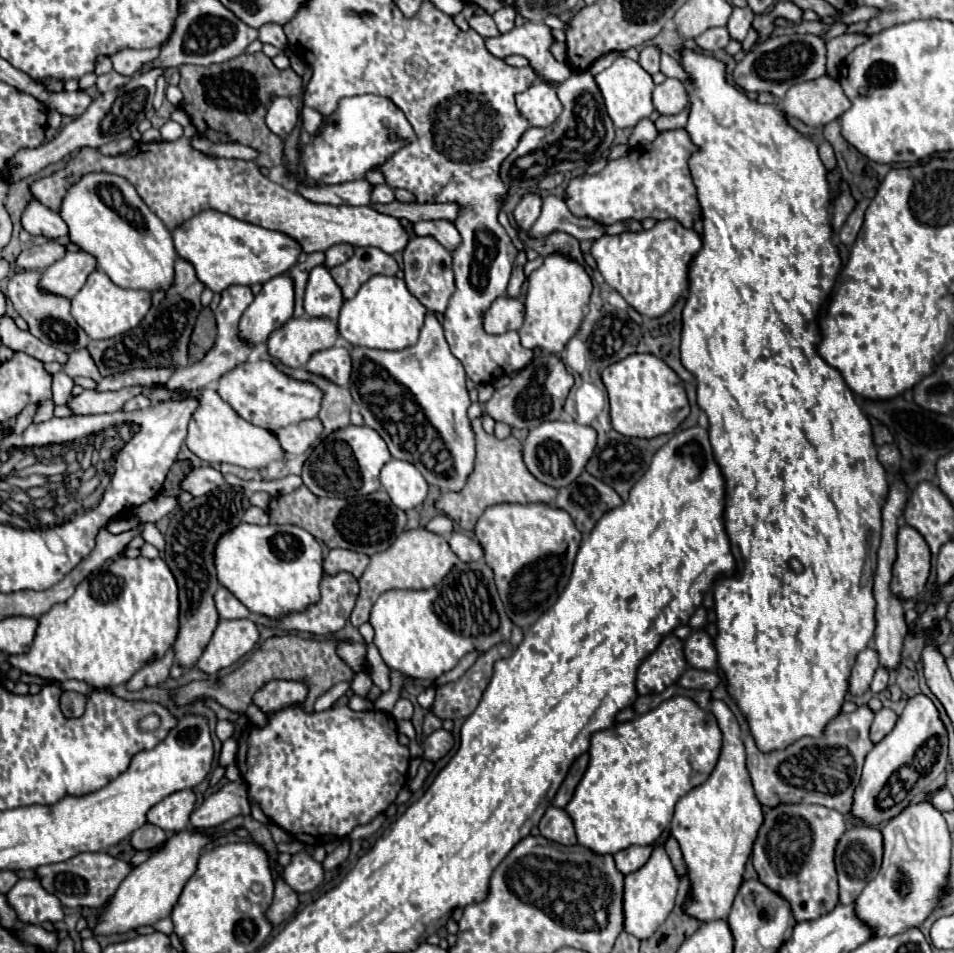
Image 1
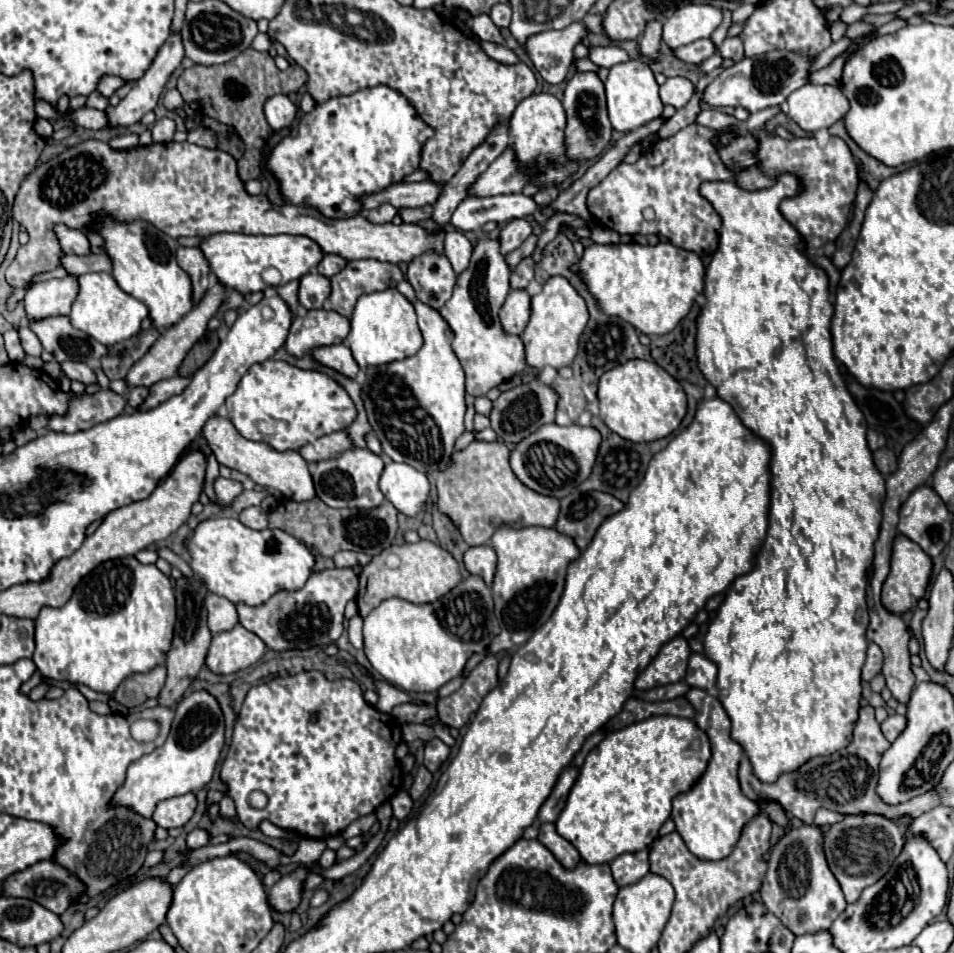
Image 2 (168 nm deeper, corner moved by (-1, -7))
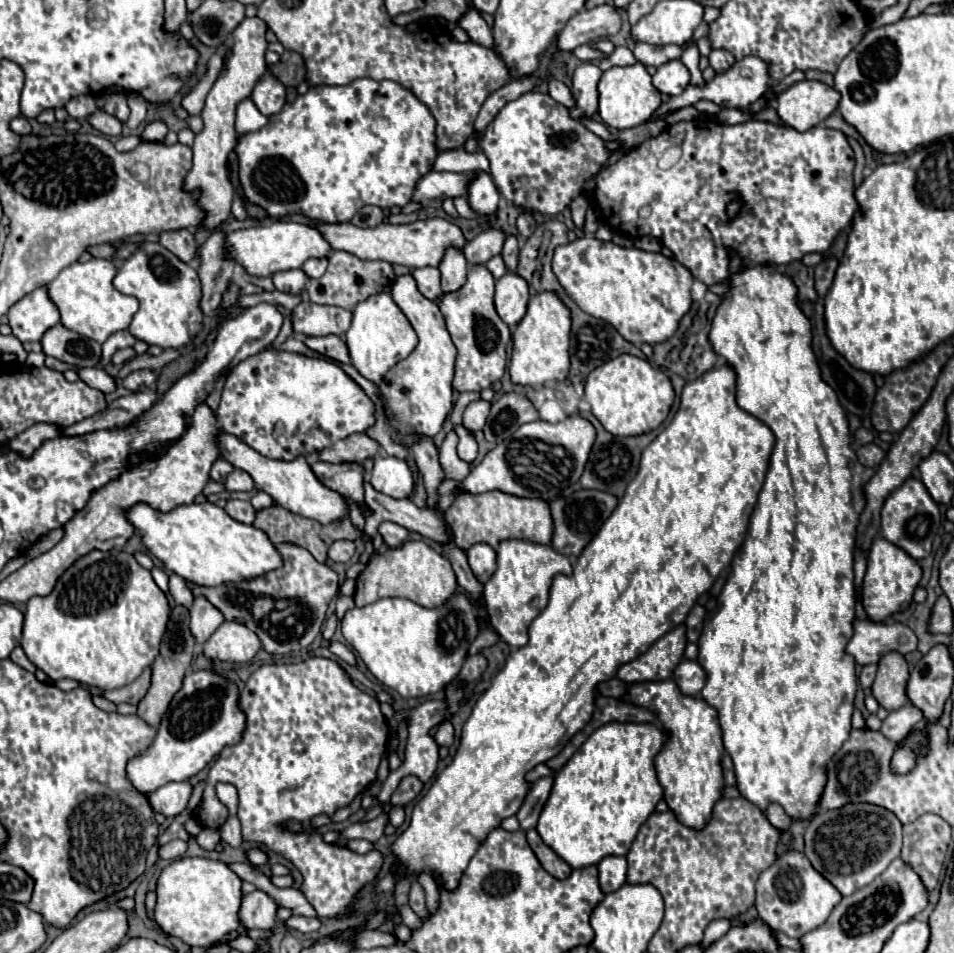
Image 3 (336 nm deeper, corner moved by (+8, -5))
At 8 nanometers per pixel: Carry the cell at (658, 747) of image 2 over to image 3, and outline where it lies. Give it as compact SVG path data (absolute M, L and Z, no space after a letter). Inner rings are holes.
M605 724L595 730L555 774L537 832L571 868L599 864L605 856L625 856L639 826L663 798L655 776L655 756L667 736L655 724Z

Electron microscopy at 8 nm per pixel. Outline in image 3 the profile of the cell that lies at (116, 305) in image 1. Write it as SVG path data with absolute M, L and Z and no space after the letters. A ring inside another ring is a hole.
M93 258L89 262L75 262L59 272L59 276L47 284L47 296L57 306L61 314L61 324L81 336L97 342L105 342L113 332L125 330L137 312L137 300L133 296L121 294L113 286L117 268L111 260Z

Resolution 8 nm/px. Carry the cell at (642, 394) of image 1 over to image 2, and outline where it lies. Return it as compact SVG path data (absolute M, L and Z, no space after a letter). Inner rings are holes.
M630 360L600 378L600 416L604 424L630 442L654 442L670 436L686 416L686 394L678 380L654 362Z

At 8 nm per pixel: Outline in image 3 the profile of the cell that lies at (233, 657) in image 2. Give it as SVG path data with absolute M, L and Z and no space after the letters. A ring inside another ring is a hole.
M223 622L203 644L203 654L211 660L241 664L251 660L259 648L261 640L247 626L239 622Z

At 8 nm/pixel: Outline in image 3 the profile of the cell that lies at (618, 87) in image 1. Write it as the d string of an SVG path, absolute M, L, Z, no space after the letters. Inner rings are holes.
M643 64L625 66L625 68L609 68L603 72L599 82L599 116L601 120L615 128L625 130L647 122L657 108L661 106L661 92L651 84L651 76Z

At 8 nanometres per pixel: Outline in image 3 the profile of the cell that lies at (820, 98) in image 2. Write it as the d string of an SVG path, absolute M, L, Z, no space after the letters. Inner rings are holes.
M803 80L779 94L777 114L783 124L805 132L819 126L837 108L839 98L839 92L827 84Z

